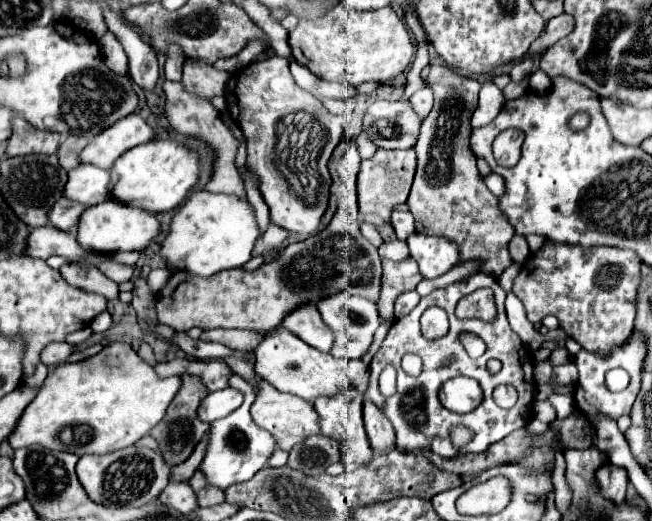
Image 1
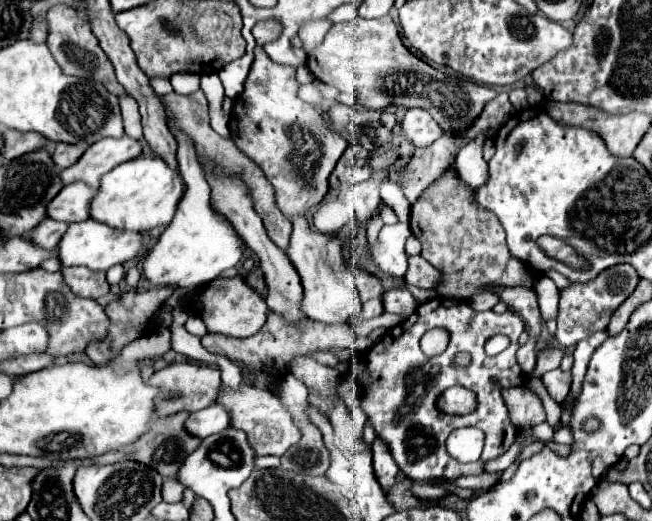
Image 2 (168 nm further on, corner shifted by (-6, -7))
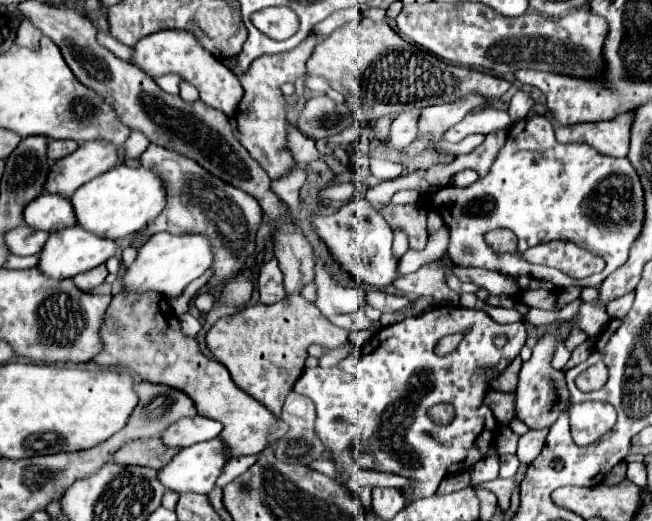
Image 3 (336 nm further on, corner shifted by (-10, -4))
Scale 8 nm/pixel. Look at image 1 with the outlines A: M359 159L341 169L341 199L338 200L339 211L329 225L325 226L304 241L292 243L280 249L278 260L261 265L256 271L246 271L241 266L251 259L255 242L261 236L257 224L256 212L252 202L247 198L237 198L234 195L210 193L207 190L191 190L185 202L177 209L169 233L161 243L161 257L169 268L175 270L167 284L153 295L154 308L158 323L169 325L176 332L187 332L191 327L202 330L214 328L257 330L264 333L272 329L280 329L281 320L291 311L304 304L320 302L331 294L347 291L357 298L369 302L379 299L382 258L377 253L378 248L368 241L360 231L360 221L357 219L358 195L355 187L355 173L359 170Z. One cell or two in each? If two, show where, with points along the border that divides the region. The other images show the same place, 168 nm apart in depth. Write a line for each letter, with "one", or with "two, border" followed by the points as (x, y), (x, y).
A: two, border (240, 268), (220, 270), (209, 276), (198, 276), (183, 270), (175, 271)

